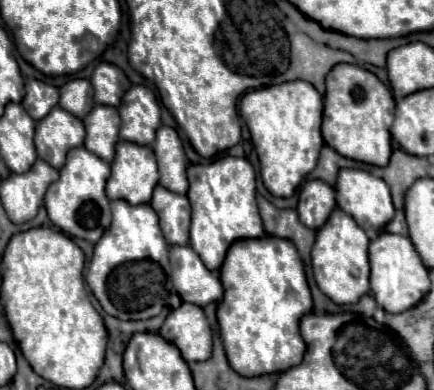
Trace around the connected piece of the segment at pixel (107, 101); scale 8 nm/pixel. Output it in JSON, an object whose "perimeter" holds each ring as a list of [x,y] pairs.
{"perimeter":[[[112,63],[96,65],[90,81],[94,87],[94,101],[110,107],[118,107],[122,95],[130,87],[130,81],[124,71]]]}

